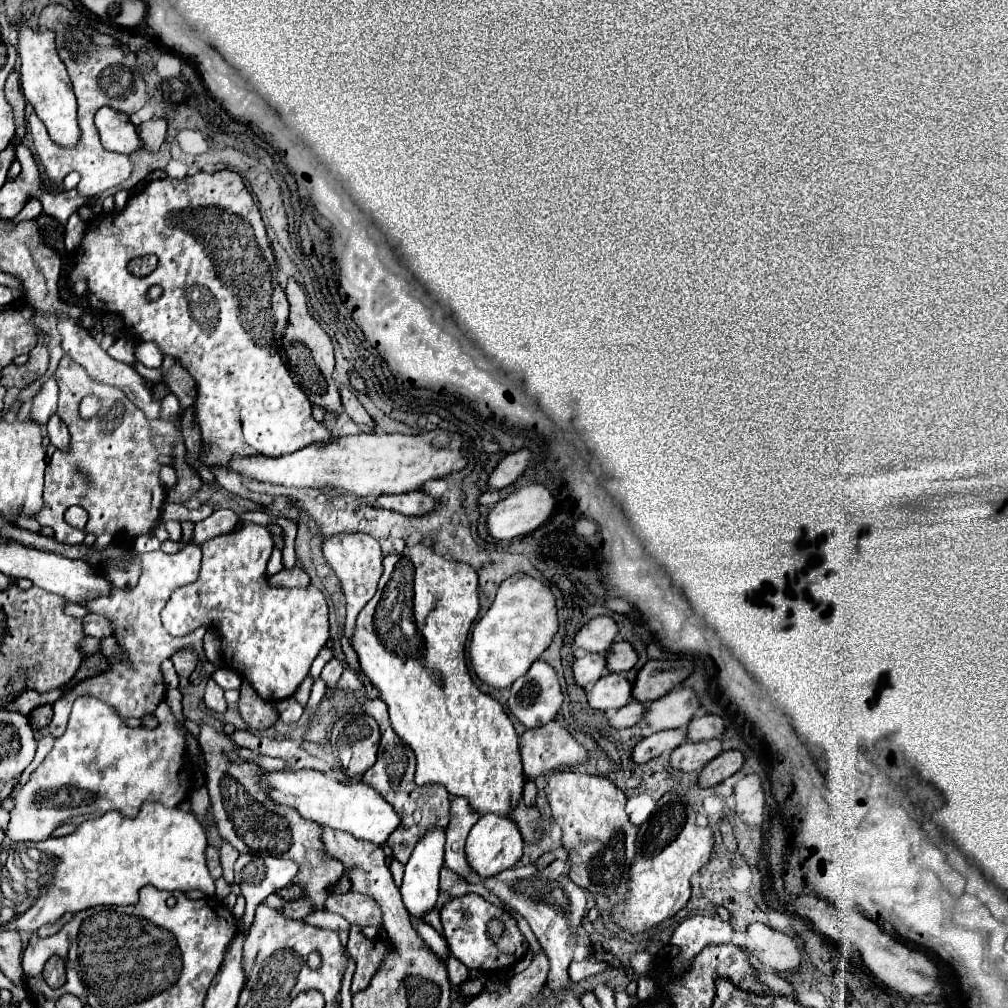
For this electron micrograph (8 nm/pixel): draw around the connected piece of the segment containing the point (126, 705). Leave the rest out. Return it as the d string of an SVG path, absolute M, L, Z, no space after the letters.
M183 547L179 553L163 553L163 551L153 551L153 553L143 553L139 555L141 563L143 563L143 573L139 577L139 583L133 591L125 591L125 589L113 589L113 593L109 597L99 597L95 601L85 603L85 607L91 613L101 613L111 621L115 639L123 645L123 649L129 653L131 665L125 665L119 659L111 659L111 671L101 673L93 679L85 679L81 681L73 691L65 693L59 701L53 703L55 715L49 723L49 733L57 739L65 727L67 727L67 719L71 713L71 705L77 697L81 695L91 695L91 697L99 697L99 701L111 705L117 709L119 717L143 717L155 711L155 707L163 701L165 697L165 685L163 685L163 677L159 675L159 665L161 661L169 659L175 651L183 649L185 645L191 645L197 655L203 655L203 635L207 631L207 627L199 627L189 635L183 637L171 637L171 633L167 633L163 629L161 623L161 609L167 605L171 593L175 589L179 589L181 585L193 583L199 577L199 563L201 563L201 549L195 547Z

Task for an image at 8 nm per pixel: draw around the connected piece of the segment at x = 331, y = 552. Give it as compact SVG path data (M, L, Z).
M351 533L351 535L337 535L337 537L327 539L323 545L323 555L343 585L343 593L345 593L345 601L347 601L345 635L349 639L353 633L353 627L355 627L355 615L375 595L379 577L383 573L383 553L381 553L379 543L373 537L367 537L365 533Z

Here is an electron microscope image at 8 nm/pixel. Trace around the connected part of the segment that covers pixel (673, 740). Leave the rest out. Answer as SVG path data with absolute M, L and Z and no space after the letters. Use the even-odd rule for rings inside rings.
M669 729L669 731L659 731L651 737L645 737L641 743L637 743L633 751L633 759L643 763L653 757L659 757L665 751L677 749L687 737L687 729Z

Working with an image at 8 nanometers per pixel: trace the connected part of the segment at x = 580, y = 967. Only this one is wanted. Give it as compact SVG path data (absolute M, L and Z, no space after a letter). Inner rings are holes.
M591 960L572 961L568 973L571 981L579 982L581 979L587 978L588 975L594 975L609 968L612 968L612 966L606 962L594 962Z

